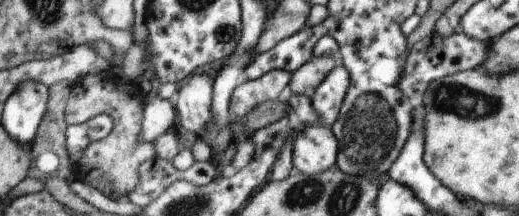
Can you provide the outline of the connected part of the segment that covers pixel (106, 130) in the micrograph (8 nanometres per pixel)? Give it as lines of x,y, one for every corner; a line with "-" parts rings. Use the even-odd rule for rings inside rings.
107,114
95,116
80,125
68,125
68,152
77,165
87,147
98,140
107,138
114,129
113,118

